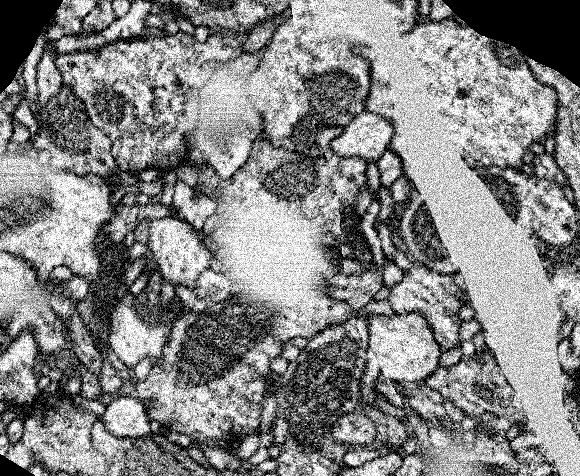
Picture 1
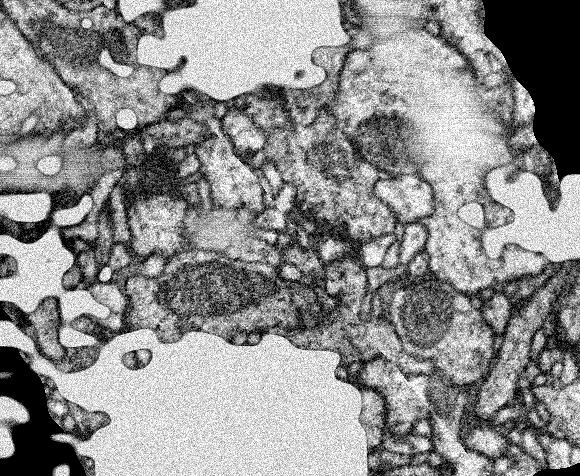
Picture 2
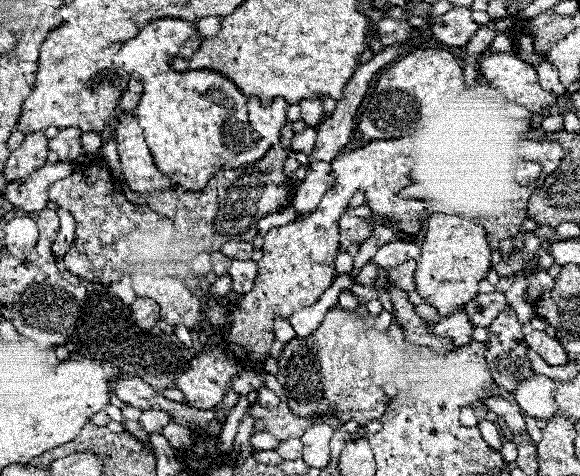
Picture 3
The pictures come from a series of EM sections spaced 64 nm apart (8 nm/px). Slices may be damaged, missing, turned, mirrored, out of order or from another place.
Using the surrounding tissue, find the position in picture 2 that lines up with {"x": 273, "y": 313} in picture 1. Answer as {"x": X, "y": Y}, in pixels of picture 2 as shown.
{"x": 280, "y": 296}

